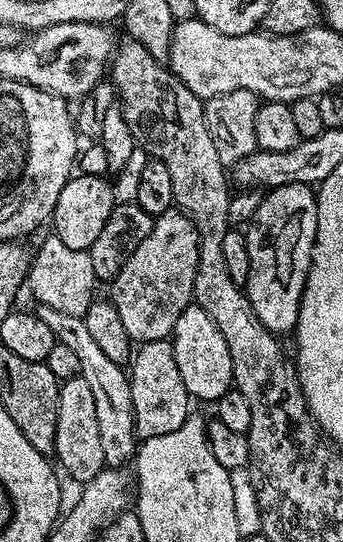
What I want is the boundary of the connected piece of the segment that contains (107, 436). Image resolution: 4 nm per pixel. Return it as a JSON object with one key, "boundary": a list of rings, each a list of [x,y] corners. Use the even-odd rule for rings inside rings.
{"boundary":[[[36,305],[33,312],[41,320],[45,320],[45,324],[49,324],[49,329],[53,331],[56,342],[65,344],[65,348],[70,348],[81,360],[81,377],[89,383],[89,389],[93,391],[93,400],[97,407],[97,425],[101,435],[101,448],[105,451],[105,460],[107,466],[111,468],[123,468],[134,459],[137,453],[137,435],[135,432],[135,421],[133,420],[133,392],[131,391],[131,380],[128,371],[122,365],[113,360],[109,360],[109,356],[105,356],[105,352],[101,352],[101,348],[93,341],[93,336],[89,336],[89,328],[85,328],[82,317],[70,315],[69,312],[57,311],[56,308]]]}

